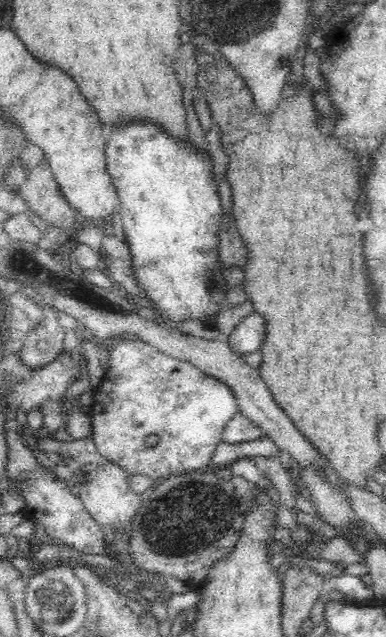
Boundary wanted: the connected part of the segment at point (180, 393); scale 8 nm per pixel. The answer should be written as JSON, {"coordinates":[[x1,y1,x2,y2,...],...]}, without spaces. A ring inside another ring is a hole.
{"coordinates":[[137,336,110,340,106,359,108,368,104,368,102,381,93,389,94,399,87,409,92,425,90,435,98,454,120,466,128,478,144,474,157,483,172,475,206,468,217,444,223,441,226,423,236,413,232,390,188,361,172,358],[150,435,156,435,157,442,148,446,145,440]]}

